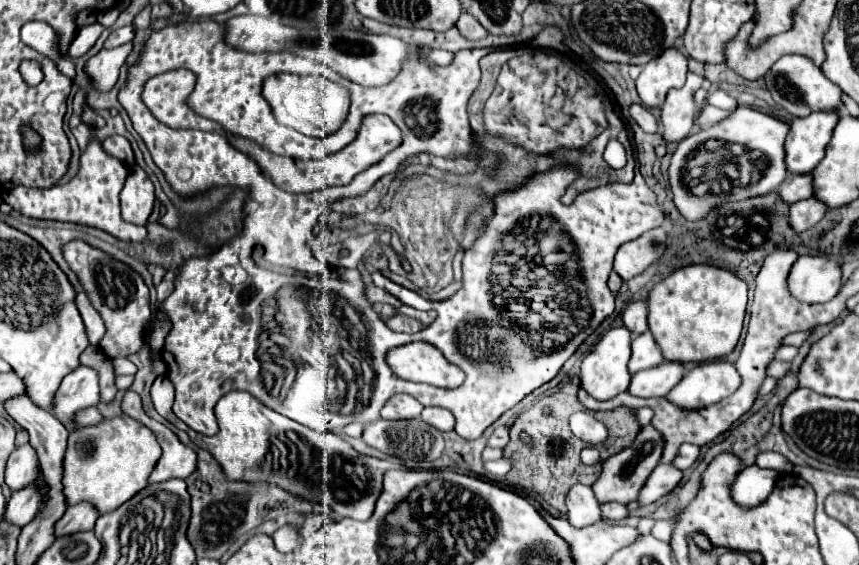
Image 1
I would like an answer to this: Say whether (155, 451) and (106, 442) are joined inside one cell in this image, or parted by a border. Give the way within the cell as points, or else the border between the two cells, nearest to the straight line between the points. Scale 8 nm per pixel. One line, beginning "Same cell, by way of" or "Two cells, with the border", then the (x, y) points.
Same cell, by way of (127, 438)

